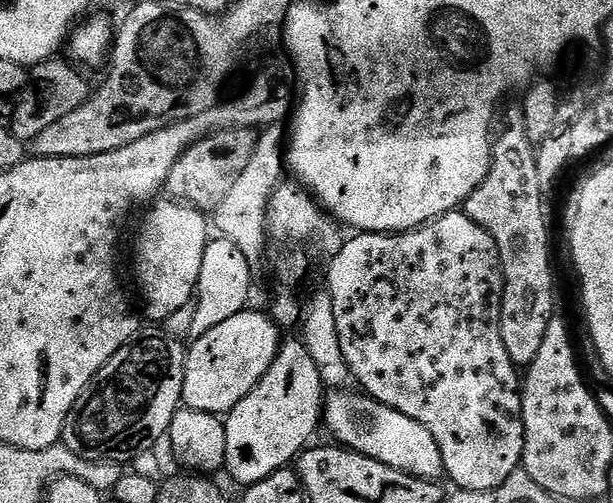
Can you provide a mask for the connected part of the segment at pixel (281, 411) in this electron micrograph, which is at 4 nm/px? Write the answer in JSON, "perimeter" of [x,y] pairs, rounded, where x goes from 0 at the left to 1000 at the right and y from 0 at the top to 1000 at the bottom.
{"perimeter":[[[493,674],[468,676],[454,698],[454,712],[437,730],[431,753],[413,777],[367,831],[370,861],[370,909],[367,938],[375,938],[382,956],[390,956],[395,968],[424,960],[424,952],[437,952],[450,936],[468,930],[507,883],[506,867],[517,857],[529,829],[529,767],[525,748],[502,706],[502,690]]]}

